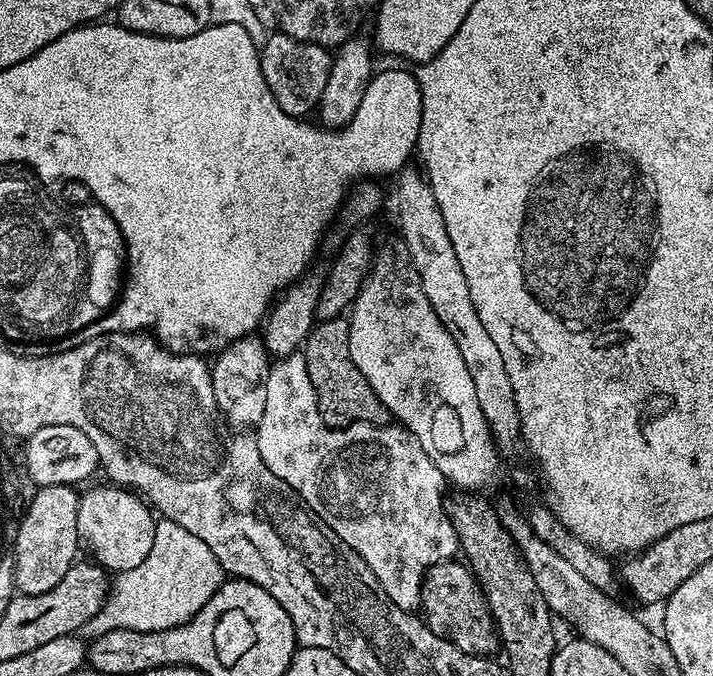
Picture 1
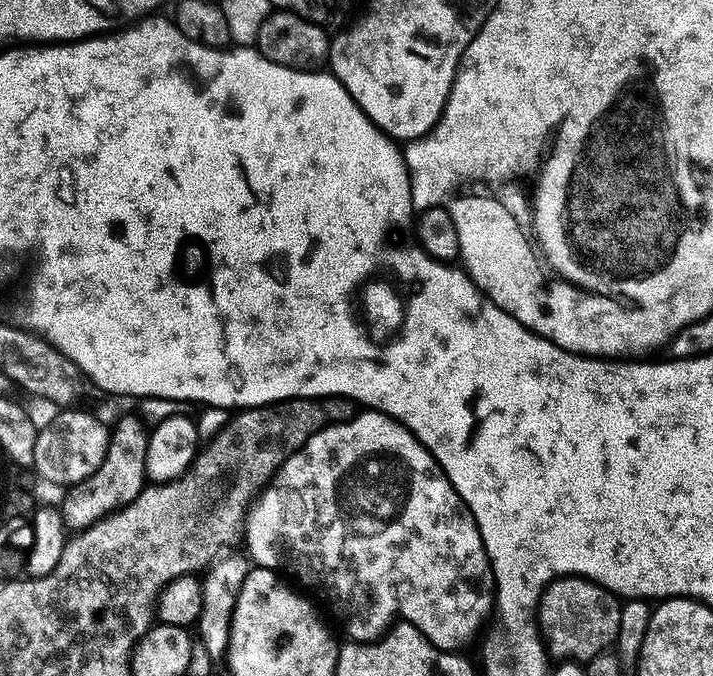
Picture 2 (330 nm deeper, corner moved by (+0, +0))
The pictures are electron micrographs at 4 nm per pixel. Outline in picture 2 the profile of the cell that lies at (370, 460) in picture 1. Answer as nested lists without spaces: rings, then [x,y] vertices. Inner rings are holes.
[[[360,410],[355,416],[343,422],[333,422],[321,432],[315,432],[298,451],[290,458],[286,458],[284,465],[277,470],[270,482],[264,485],[262,491],[252,501],[244,522],[242,540],[243,543],[248,543],[246,552],[255,567],[270,568],[273,572],[279,572],[293,581],[296,579],[295,583],[301,589],[313,588],[332,607],[333,614],[340,619],[340,624],[348,635],[345,637],[352,642],[371,642],[381,639],[399,618],[414,625],[436,647],[446,652],[456,652],[463,649],[460,647],[470,643],[476,635],[477,637],[481,635],[485,627],[484,619],[487,616],[491,617],[494,612],[492,565],[488,563],[482,534],[470,510],[464,505],[444,471],[440,469],[440,463],[432,456],[432,451],[422,446],[422,442],[418,442],[416,435],[407,426],[394,417],[387,416],[385,412]]]

